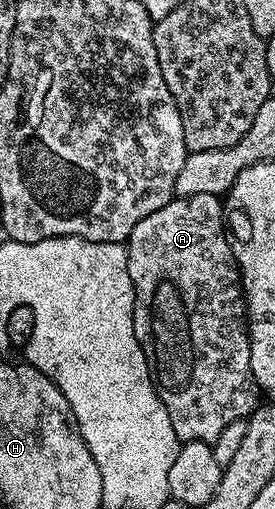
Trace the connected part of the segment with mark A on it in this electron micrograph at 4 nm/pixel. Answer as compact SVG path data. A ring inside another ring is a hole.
M204 194L194 198L174 197L173 201L163 204L163 208L159 208L159 212L151 212L151 216L143 216L143 220L139 220L139 224L135 224L135 228L129 233L127 239L127 249L129 251L127 268L133 281L135 336L147 356L147 364L157 389L157 395L167 408L167 416L171 418L171 426L175 430L175 436L181 444L186 442L216 443L217 437L223 432L223 428L227 428L227 424L232 424L240 418L248 419L259 405L257 381L254 380L251 372L251 348L249 347L245 291L241 289L241 270L237 266L225 228L222 199L215 194Z

